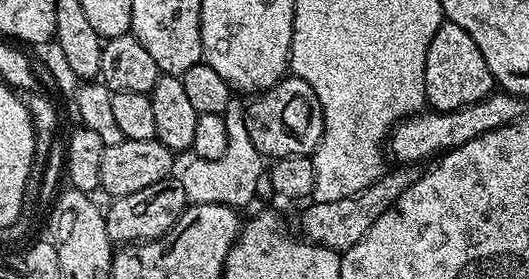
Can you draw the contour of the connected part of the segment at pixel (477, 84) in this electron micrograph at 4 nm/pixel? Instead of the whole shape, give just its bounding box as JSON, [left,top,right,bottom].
[425,22,495,112]

